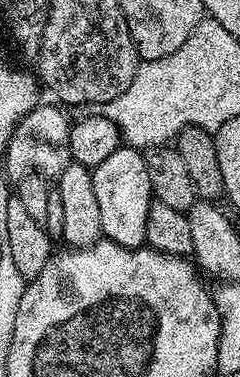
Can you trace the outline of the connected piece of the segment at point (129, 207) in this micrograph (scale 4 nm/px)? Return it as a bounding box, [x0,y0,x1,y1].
[91,145,154,247]

